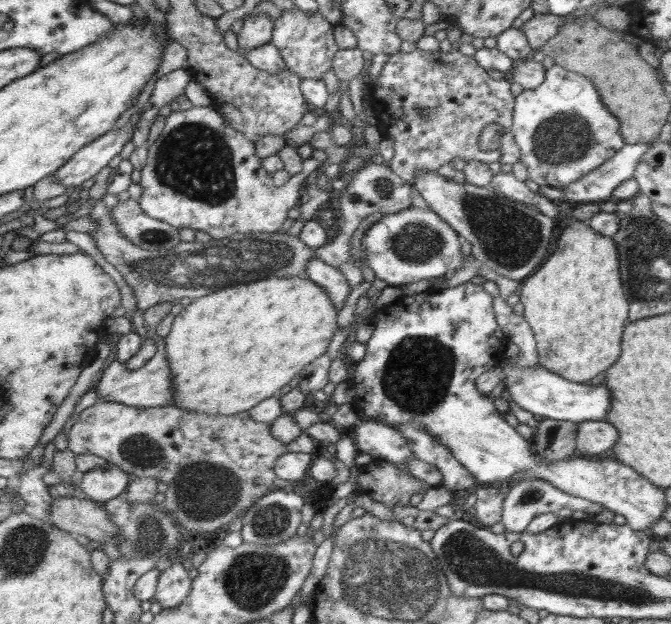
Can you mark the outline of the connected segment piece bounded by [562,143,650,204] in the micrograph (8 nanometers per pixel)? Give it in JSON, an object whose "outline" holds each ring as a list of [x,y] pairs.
{"outline":[[[649,143],[625,144],[611,160],[562,189],[566,201],[601,204],[614,199],[614,190],[634,178],[636,166],[648,150]]]}

